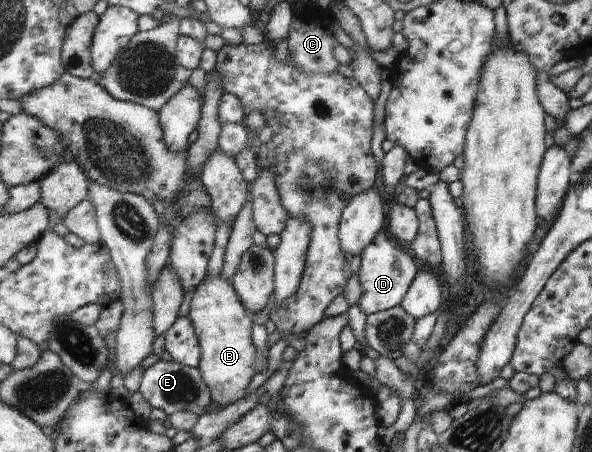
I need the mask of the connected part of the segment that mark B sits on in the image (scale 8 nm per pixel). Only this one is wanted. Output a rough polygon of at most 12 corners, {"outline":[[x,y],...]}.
{"outline":[[223,274],[188,316],[217,408],[245,399],[259,372],[255,323]]}

